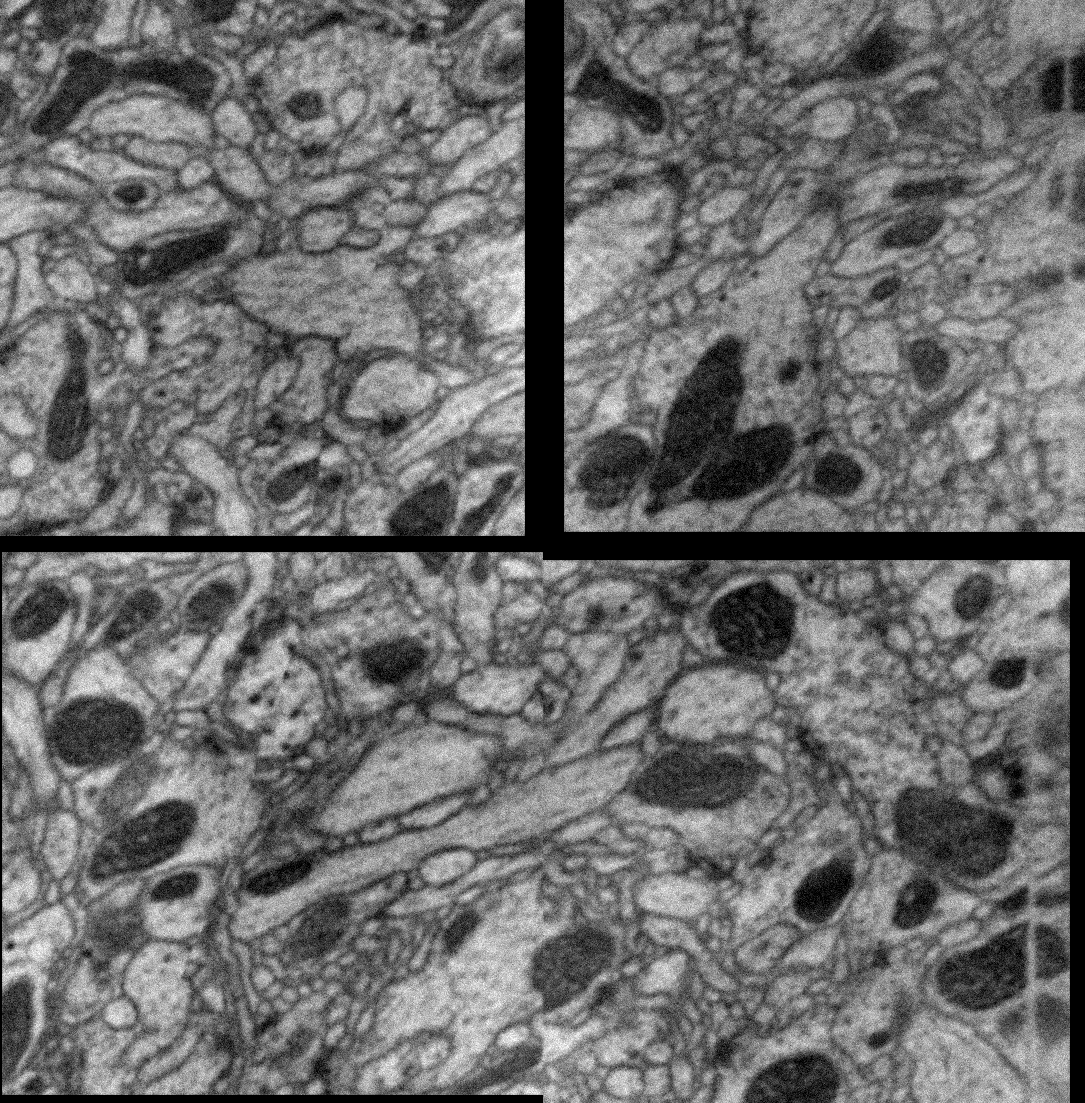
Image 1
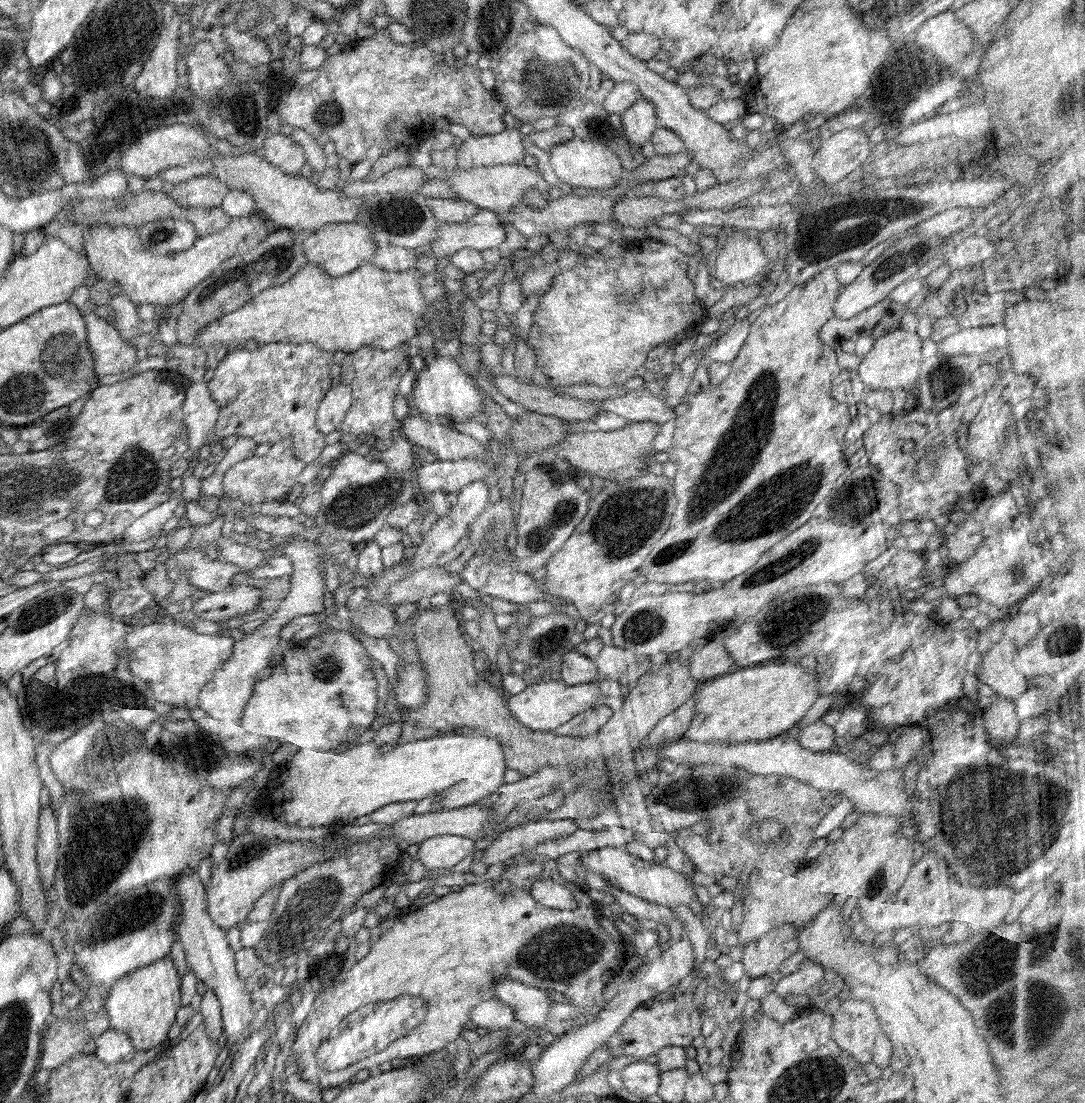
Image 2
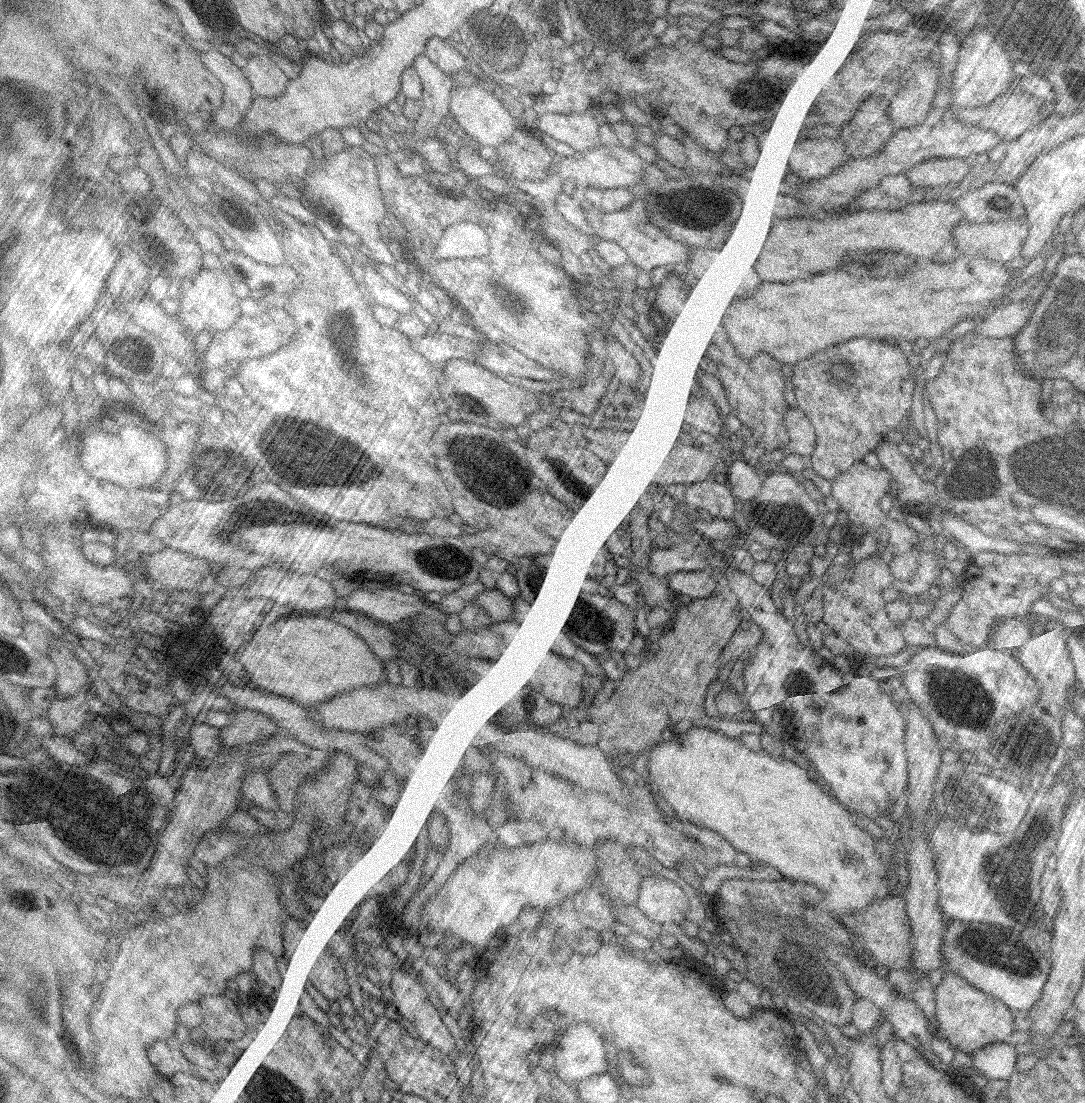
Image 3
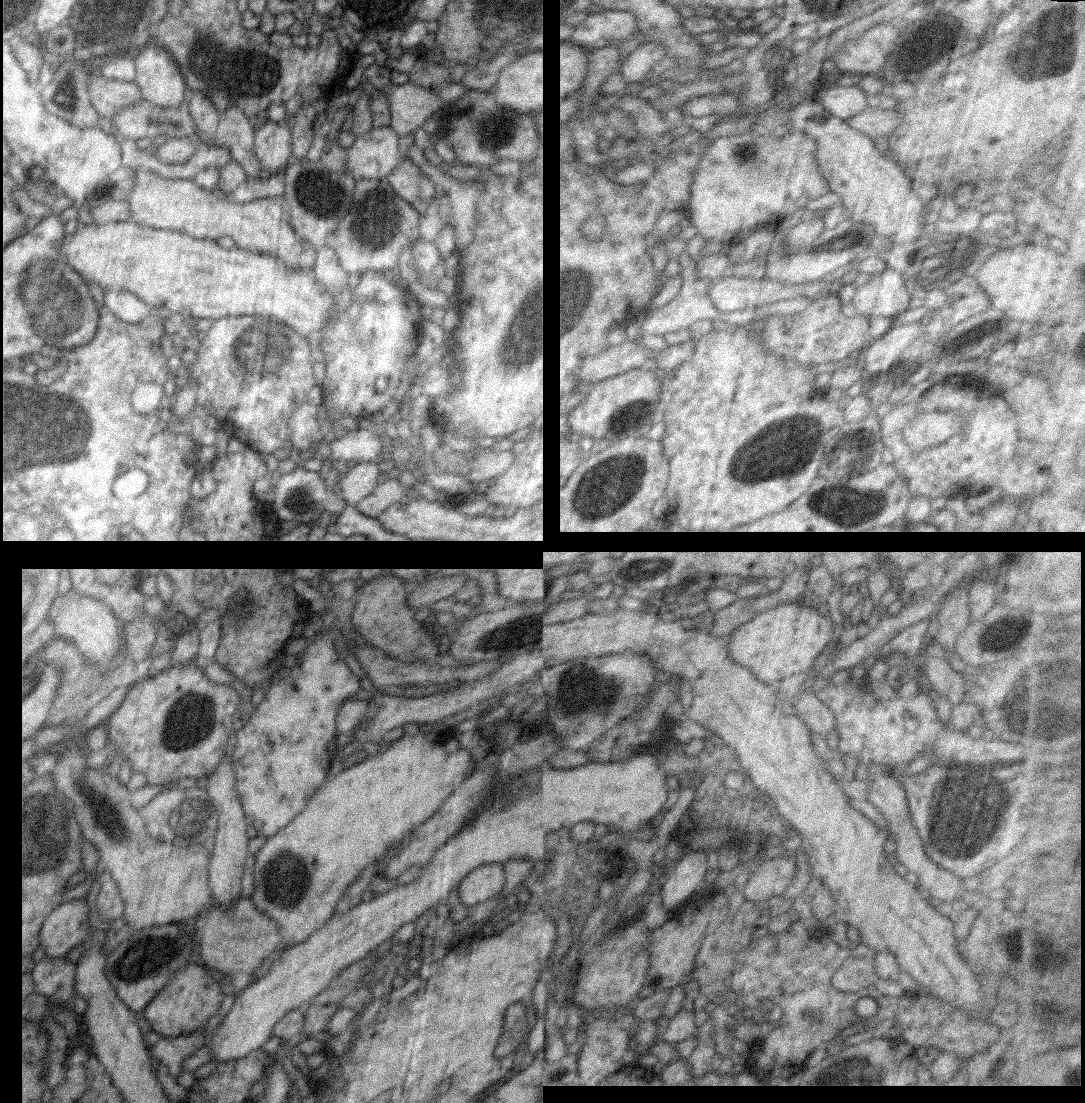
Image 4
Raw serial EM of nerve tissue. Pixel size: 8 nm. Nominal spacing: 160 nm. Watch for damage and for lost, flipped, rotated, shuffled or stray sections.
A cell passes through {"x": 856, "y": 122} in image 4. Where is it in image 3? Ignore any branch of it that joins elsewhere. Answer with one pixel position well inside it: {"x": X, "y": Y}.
{"x": 239, "y": 92}

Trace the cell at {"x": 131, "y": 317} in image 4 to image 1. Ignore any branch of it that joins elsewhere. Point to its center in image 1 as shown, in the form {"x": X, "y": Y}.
{"x": 31, "y": 295}

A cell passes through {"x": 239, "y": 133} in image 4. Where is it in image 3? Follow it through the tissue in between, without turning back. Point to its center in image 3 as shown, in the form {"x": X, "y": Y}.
{"x": 870, "y": 131}

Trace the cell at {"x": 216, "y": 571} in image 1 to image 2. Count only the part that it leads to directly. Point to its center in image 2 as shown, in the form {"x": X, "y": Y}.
{"x": 233, "y": 601}

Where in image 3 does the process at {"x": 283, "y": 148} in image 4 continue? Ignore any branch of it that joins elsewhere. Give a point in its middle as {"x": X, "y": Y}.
{"x": 814, "y": 159}

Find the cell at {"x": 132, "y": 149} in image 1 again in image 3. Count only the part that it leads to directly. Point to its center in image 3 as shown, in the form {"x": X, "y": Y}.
{"x": 939, "y": 173}

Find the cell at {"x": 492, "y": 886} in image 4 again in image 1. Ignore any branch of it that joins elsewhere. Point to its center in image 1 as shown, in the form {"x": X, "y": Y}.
{"x": 435, "y": 869}

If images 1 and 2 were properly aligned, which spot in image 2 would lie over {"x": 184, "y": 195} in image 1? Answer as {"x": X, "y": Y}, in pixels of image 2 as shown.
{"x": 230, "y": 229}

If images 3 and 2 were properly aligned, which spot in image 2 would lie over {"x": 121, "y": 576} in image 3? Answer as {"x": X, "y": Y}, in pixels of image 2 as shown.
{"x": 945, "y": 568}

